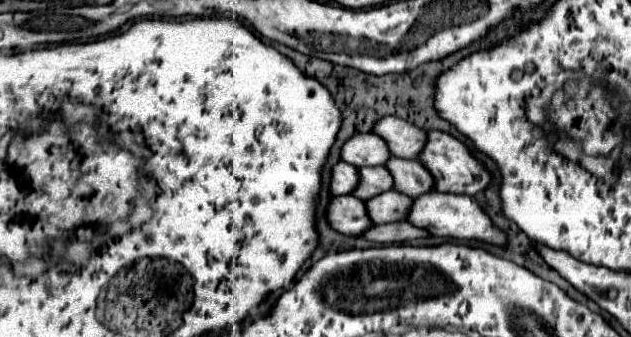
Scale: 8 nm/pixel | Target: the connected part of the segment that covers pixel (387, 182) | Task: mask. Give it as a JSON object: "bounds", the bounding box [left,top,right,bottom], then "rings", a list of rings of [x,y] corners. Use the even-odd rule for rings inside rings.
{"bounds":[353,167,393,201],"rings":[[[363,167],[359,171],[361,171],[361,183],[357,183],[357,191],[353,191],[357,199],[367,201],[379,195],[381,191],[393,189],[393,177],[385,167]]]}

